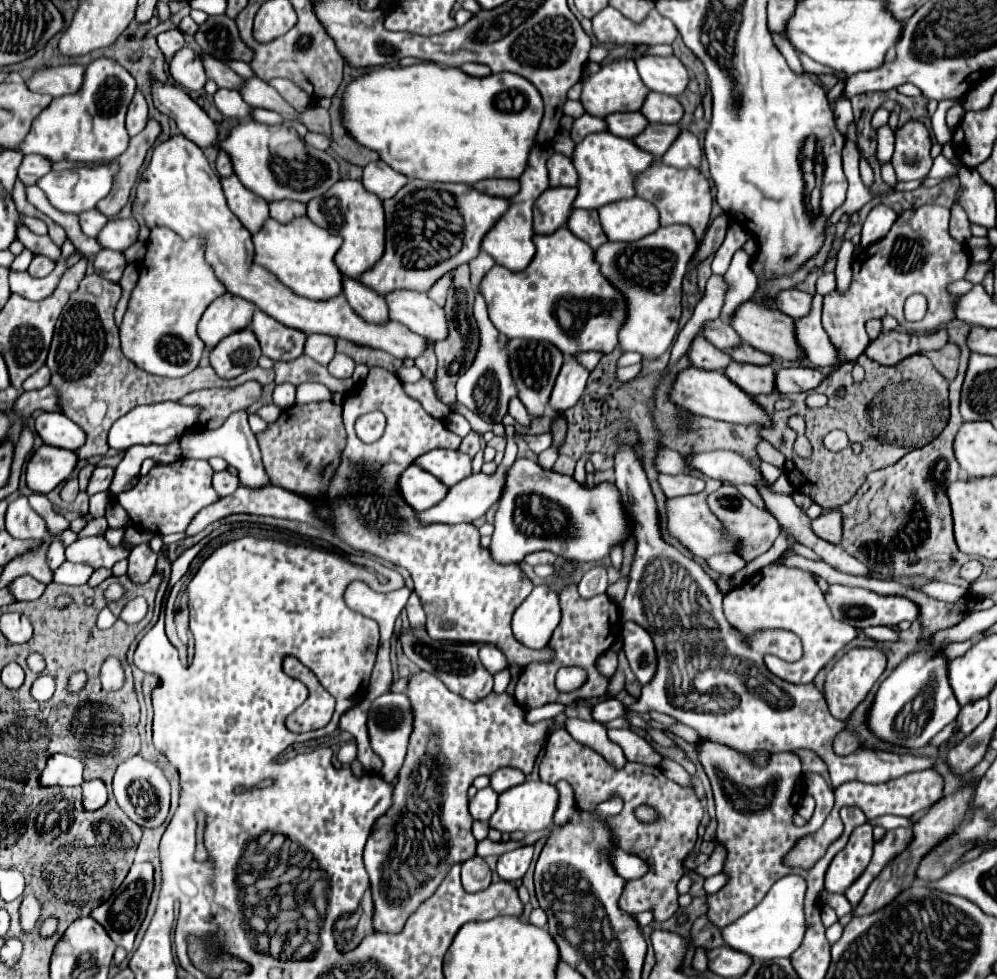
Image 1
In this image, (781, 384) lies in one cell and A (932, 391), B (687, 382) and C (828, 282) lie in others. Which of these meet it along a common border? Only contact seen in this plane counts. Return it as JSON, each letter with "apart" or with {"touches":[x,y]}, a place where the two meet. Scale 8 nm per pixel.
{"A":{"touches":[798,392]},"B":"apart","C":"apart"}

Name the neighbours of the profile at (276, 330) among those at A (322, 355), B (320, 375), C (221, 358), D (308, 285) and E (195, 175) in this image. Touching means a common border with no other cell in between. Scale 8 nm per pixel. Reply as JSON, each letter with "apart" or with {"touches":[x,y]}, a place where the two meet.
{"A":{"touches":[304,344]},"B":{"touches":[290,360]},"C":{"touches":[256,339]},"D":"apart","E":{"touches":[280,321]}}

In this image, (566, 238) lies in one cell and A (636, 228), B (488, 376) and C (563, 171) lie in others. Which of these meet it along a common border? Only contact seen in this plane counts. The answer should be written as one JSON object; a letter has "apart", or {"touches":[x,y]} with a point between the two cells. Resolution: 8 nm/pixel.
{"A":"apart","B":{"touches":[490,318]},"C":"apart"}

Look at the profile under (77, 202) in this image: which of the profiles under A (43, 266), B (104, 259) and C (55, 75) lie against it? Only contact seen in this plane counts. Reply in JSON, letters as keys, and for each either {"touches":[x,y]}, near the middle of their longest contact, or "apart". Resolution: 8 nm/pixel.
{"A":"apart","B":"apart","C":"apart"}

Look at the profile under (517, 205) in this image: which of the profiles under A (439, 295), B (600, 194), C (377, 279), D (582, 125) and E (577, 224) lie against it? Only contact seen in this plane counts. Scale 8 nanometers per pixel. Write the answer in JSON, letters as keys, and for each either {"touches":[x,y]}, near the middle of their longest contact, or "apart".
{"A":"apart","B":"apart","C":{"touches":[494,224]},"D":"apart","E":"apart"}

